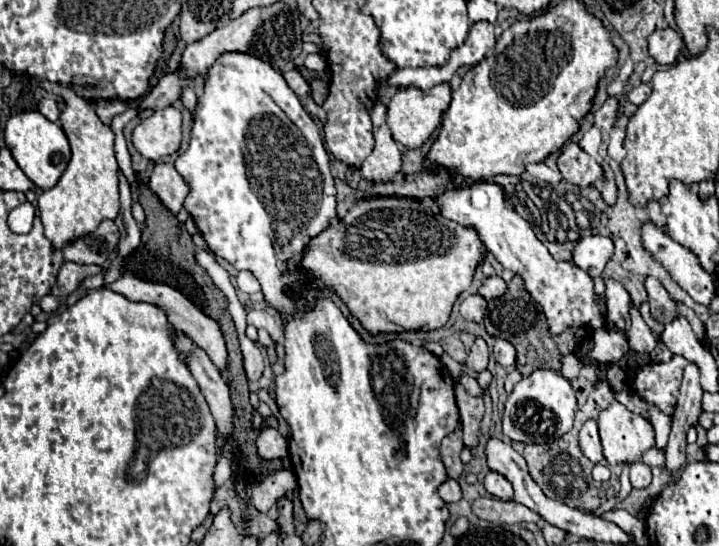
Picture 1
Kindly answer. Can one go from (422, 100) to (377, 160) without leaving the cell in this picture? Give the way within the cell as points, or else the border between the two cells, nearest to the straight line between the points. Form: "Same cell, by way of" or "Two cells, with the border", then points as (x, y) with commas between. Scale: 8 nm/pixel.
Two cells, with the border (387, 105), (386, 121), (390, 126), (393, 138), (400, 144), (401, 147)

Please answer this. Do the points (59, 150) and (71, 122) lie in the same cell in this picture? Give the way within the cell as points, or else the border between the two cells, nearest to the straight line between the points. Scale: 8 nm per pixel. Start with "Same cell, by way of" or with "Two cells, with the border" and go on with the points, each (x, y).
Two cells, with the border (40, 191), (51, 189), (58, 183), (71, 159), (71, 147), (59, 122)

